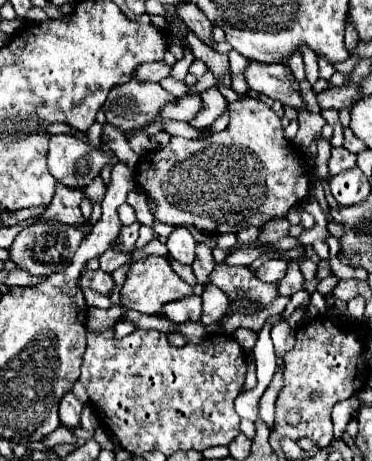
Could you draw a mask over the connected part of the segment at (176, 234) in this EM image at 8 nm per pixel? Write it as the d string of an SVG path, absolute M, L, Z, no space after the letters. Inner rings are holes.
M174 228L174 232L168 236L168 242L166 242L170 254L174 260L178 260L180 264L192 264L194 258L196 258L196 242L192 238L192 234L186 230L186 228Z

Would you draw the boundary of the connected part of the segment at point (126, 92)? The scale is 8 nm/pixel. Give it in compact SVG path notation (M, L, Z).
M130 80L128 84L112 88L102 110L106 112L110 124L130 132L148 126L170 102L176 102L174 96L158 82Z

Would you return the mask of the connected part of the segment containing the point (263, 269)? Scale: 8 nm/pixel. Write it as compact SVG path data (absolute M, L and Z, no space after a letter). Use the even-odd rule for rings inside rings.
M268 260L266 264L262 264L254 276L262 282L280 282L282 276L286 274L286 266L288 262L282 262L282 260Z

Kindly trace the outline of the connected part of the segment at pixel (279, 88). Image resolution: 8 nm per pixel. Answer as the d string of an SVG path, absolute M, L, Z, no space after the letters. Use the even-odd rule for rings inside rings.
M248 62L244 78L250 90L280 100L282 104L304 108L304 102L298 94L298 82L290 80L290 68L284 68L282 64Z

